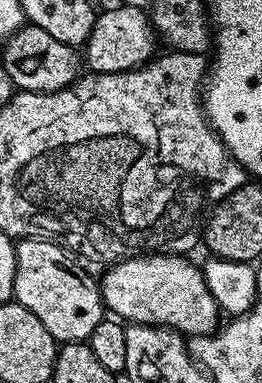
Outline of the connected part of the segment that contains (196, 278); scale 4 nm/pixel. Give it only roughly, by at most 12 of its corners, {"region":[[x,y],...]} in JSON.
{"region":[[149,253],[103,271],[117,319],[203,336],[221,325],[203,269]]}

